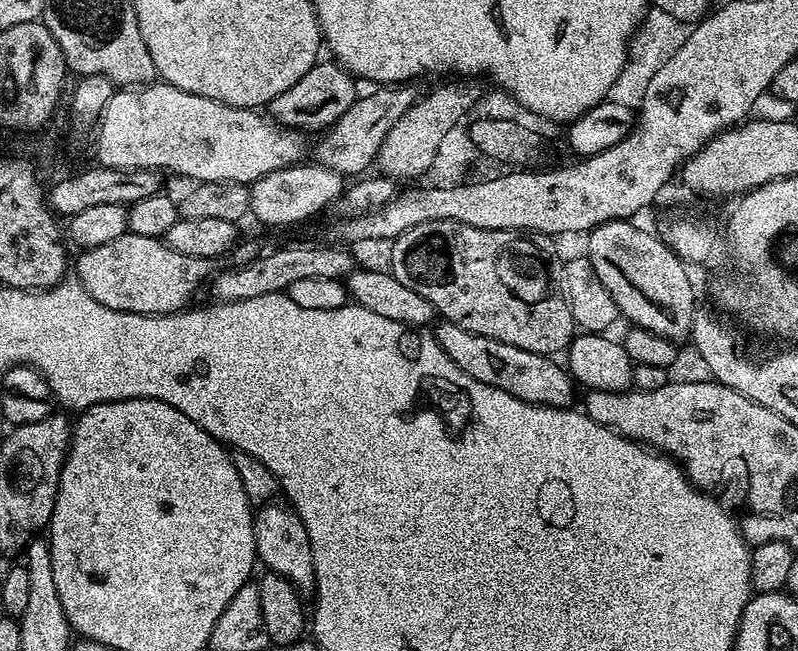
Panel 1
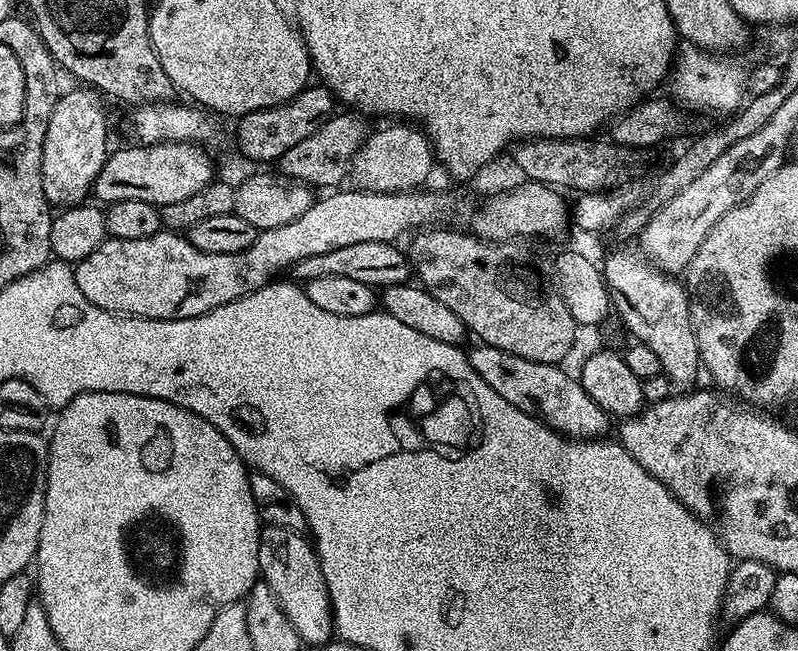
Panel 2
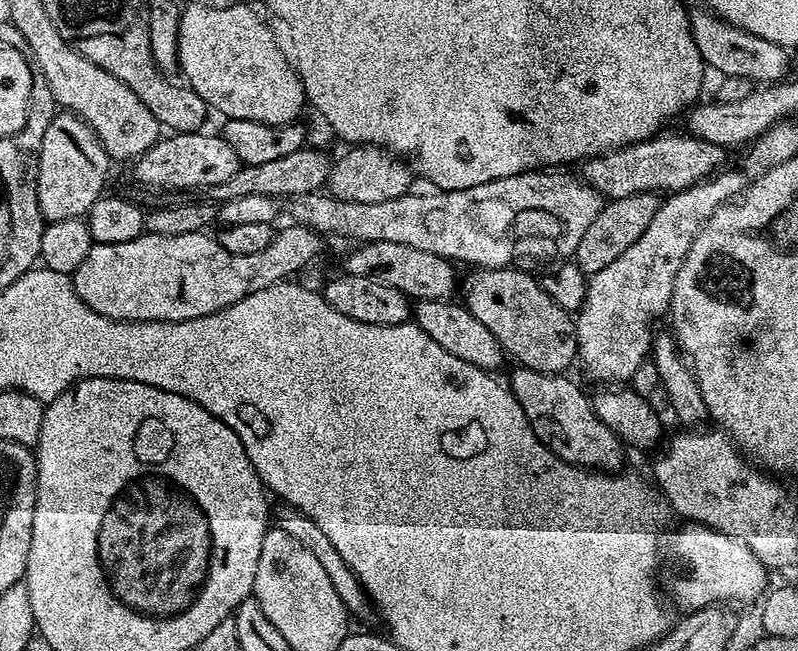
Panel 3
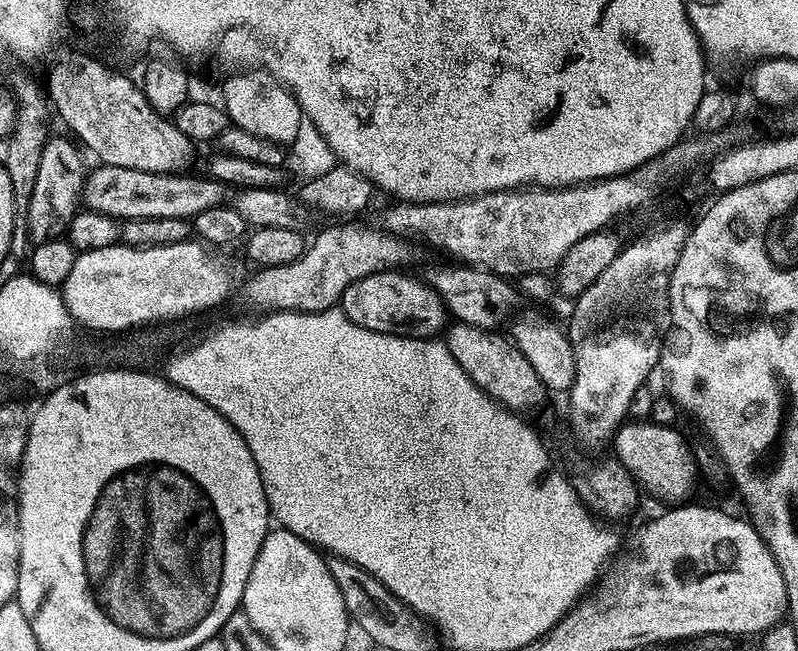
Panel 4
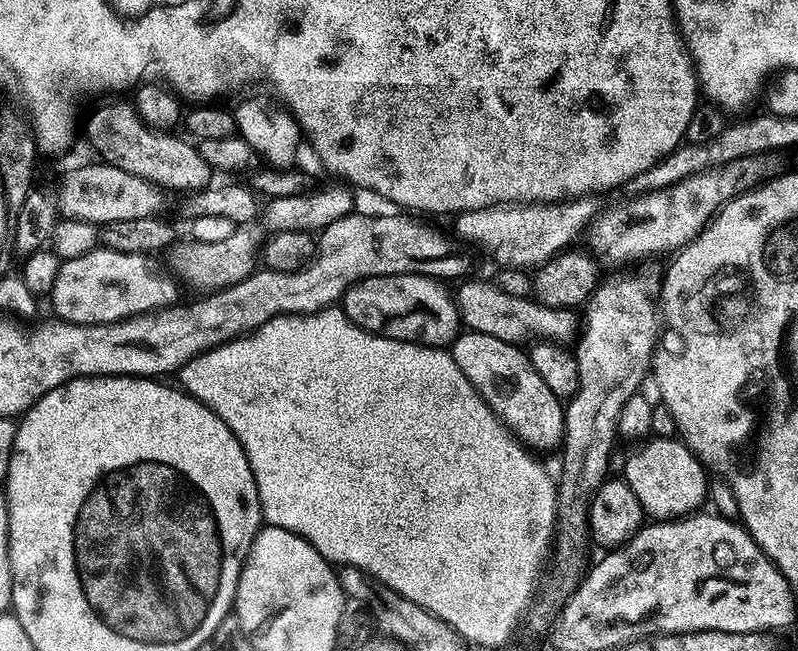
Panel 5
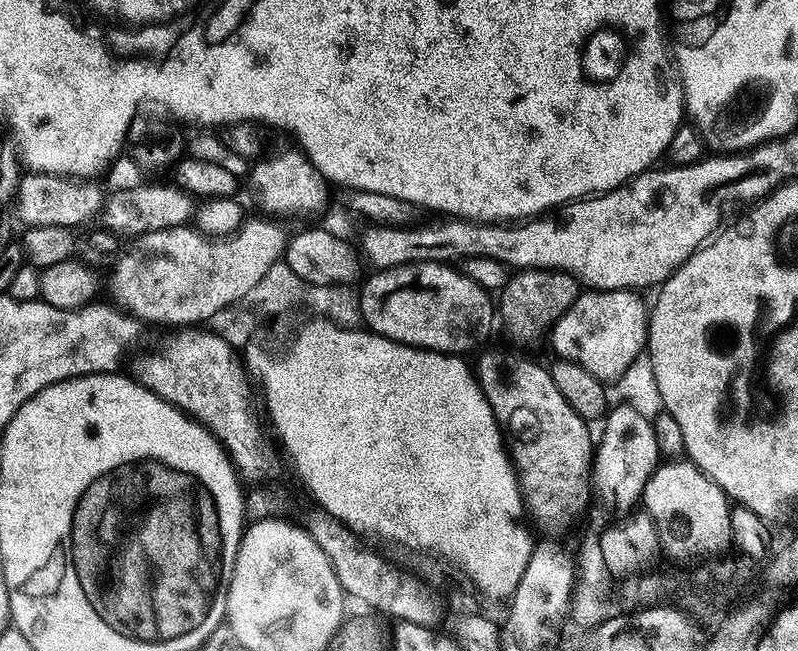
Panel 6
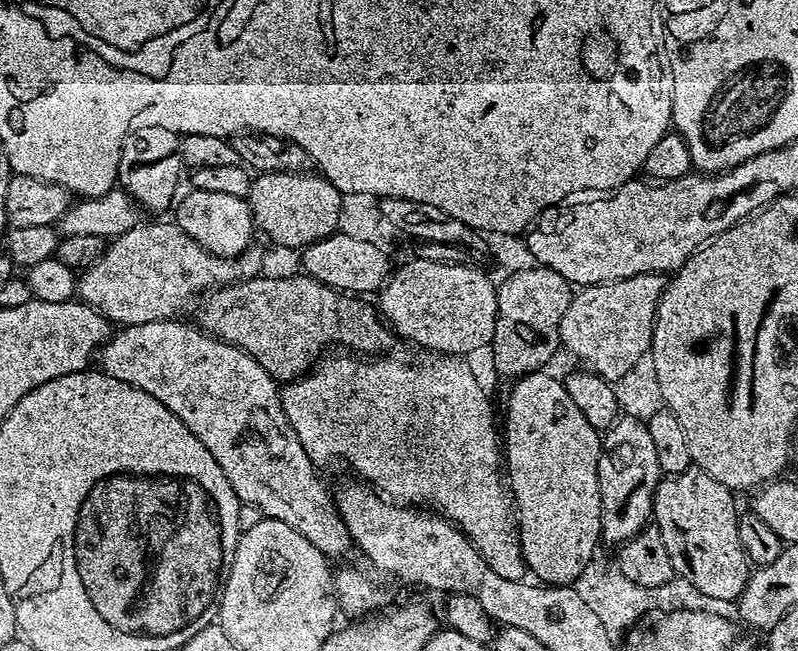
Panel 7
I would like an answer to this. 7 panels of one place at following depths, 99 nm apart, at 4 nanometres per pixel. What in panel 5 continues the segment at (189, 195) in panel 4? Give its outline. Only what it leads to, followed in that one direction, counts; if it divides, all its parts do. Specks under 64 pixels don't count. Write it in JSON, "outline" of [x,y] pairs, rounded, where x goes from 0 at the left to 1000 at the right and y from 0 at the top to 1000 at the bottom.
{"outline":[[[119,249],[90,258],[75,276],[73,301],[68,304],[71,327],[79,336],[110,339],[122,347],[194,330],[199,323],[202,296],[194,284],[148,261],[148,255]]]}

